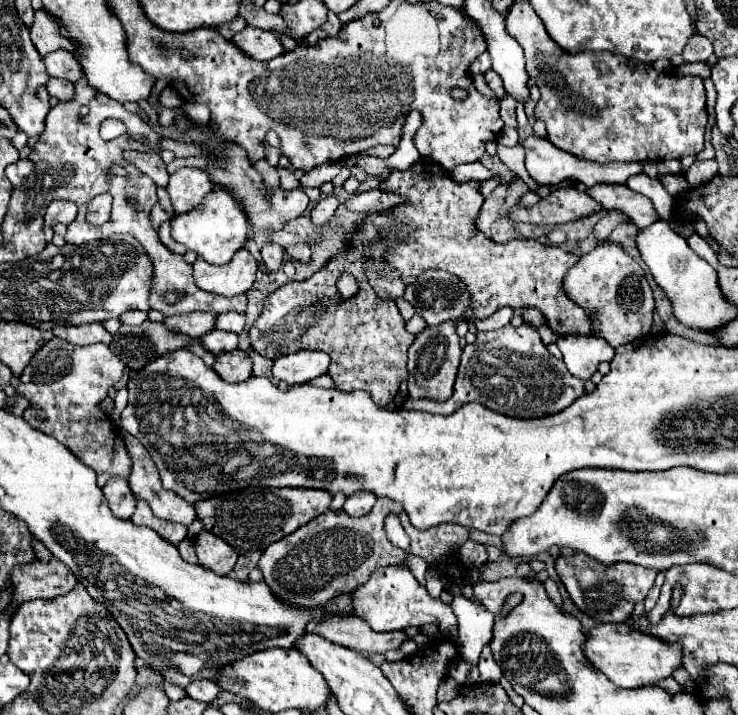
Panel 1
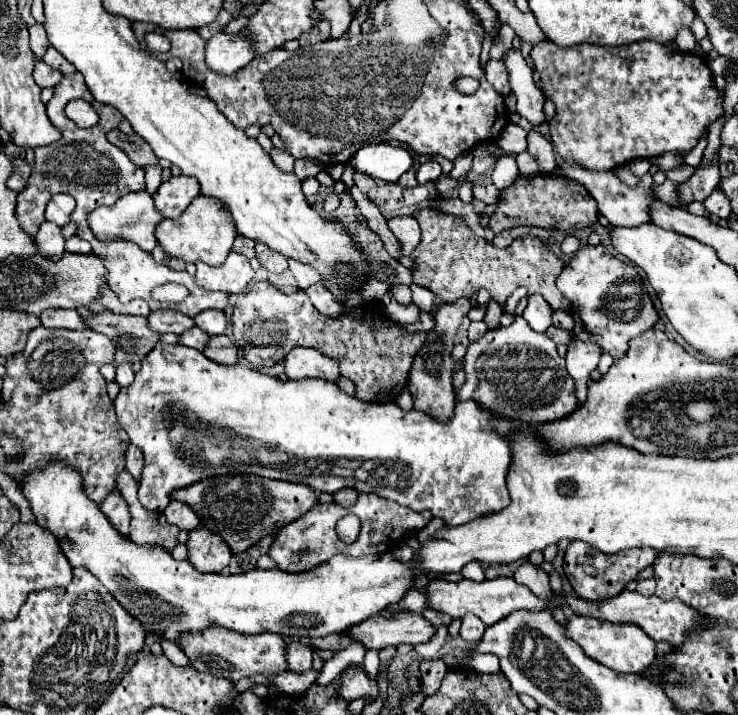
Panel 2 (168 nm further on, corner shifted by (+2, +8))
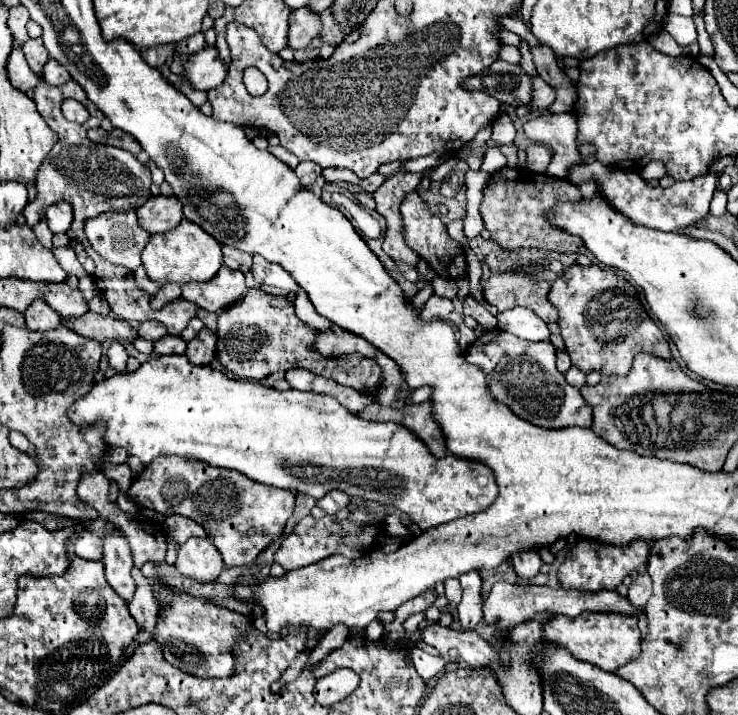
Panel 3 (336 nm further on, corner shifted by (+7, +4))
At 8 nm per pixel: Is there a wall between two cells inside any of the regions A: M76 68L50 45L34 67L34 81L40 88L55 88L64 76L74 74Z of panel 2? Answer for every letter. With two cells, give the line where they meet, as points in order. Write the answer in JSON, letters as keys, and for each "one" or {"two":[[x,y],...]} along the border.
{"A":{"two":[[40,59],[52,67],[64,75]]}}

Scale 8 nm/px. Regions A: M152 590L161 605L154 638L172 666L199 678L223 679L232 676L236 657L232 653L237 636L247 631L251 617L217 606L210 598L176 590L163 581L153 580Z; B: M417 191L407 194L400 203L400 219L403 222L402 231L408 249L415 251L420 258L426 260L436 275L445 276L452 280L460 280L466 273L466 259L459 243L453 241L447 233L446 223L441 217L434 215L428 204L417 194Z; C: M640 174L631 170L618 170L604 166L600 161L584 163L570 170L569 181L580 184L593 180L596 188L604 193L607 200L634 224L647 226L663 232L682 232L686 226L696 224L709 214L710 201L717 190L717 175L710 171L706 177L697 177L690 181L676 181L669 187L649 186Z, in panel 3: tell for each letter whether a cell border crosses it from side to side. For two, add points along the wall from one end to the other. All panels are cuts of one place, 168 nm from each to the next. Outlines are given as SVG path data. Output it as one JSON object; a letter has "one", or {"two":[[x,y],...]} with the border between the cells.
{"A":"one","B":"one","C":"one"}

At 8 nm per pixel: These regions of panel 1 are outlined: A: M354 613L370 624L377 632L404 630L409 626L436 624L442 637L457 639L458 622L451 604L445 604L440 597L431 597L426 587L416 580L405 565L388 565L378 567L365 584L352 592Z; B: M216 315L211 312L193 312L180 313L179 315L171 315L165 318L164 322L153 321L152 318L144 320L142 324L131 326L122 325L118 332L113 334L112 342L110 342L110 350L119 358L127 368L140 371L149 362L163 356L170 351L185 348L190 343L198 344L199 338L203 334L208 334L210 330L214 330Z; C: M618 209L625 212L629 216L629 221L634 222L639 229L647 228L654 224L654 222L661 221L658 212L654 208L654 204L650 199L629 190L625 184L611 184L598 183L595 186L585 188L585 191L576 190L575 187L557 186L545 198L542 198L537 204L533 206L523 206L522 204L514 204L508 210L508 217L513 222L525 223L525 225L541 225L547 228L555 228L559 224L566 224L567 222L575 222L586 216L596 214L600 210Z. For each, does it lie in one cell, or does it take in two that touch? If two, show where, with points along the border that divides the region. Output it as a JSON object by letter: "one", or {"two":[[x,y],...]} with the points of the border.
{"A":"one","B":{"two":[[163,322],[170,330],[198,339]]},"C":{"two":[[585,190],[594,200],[603,208]]}}

